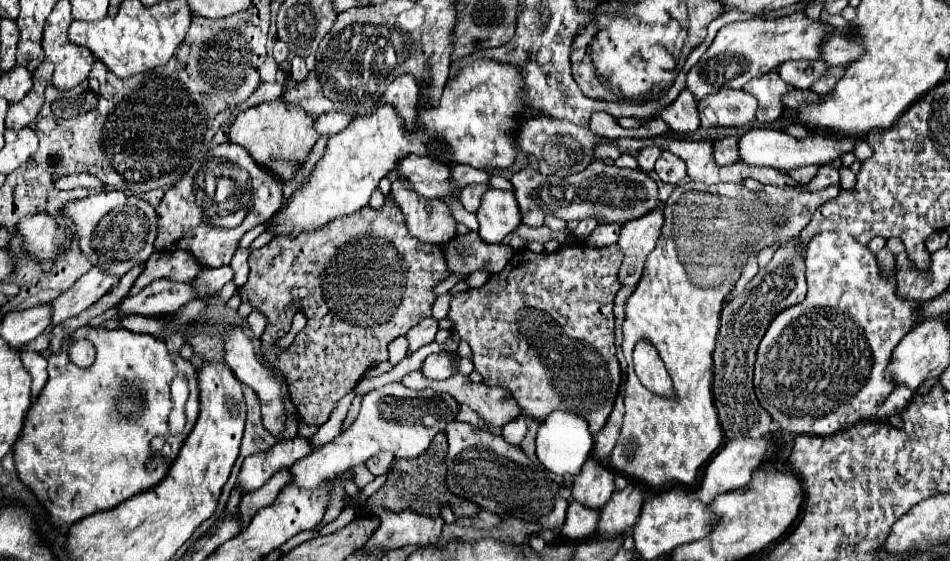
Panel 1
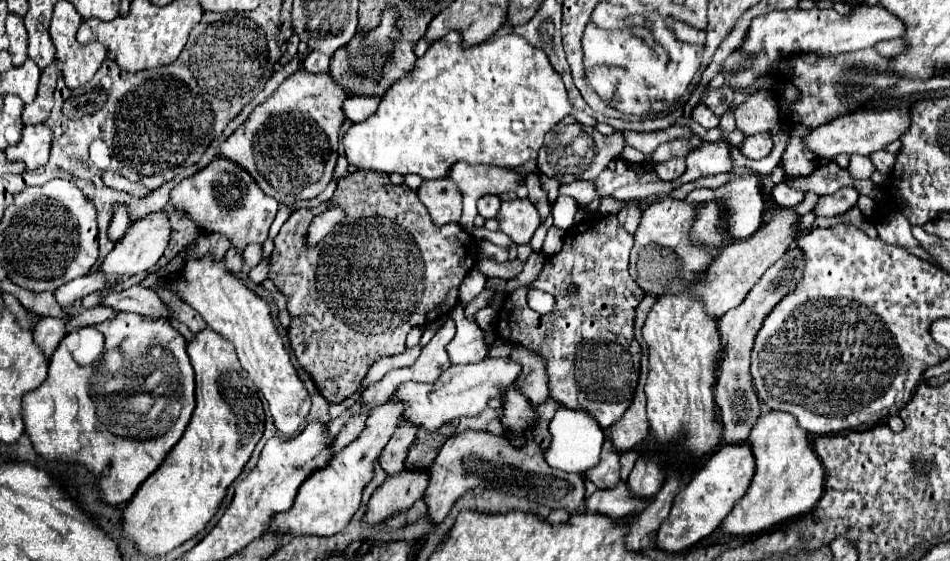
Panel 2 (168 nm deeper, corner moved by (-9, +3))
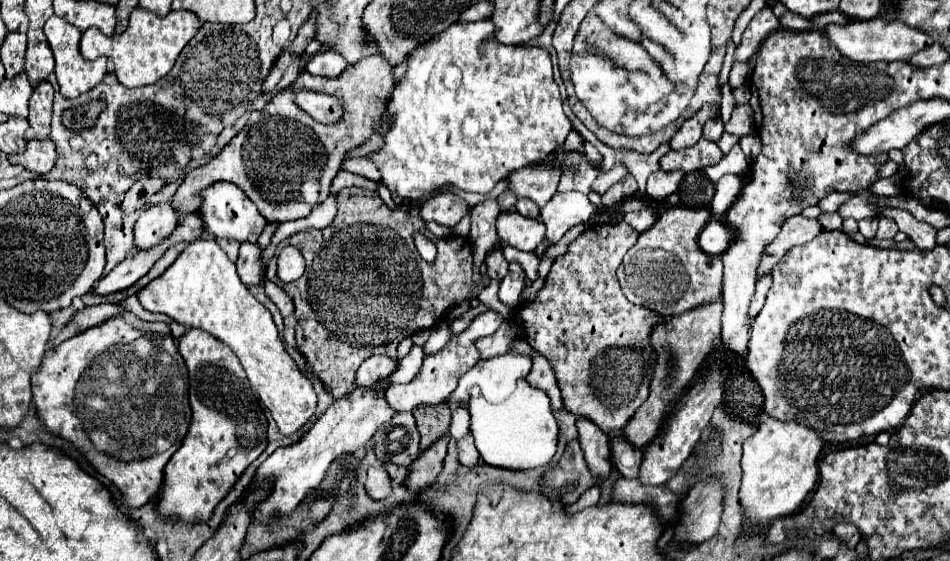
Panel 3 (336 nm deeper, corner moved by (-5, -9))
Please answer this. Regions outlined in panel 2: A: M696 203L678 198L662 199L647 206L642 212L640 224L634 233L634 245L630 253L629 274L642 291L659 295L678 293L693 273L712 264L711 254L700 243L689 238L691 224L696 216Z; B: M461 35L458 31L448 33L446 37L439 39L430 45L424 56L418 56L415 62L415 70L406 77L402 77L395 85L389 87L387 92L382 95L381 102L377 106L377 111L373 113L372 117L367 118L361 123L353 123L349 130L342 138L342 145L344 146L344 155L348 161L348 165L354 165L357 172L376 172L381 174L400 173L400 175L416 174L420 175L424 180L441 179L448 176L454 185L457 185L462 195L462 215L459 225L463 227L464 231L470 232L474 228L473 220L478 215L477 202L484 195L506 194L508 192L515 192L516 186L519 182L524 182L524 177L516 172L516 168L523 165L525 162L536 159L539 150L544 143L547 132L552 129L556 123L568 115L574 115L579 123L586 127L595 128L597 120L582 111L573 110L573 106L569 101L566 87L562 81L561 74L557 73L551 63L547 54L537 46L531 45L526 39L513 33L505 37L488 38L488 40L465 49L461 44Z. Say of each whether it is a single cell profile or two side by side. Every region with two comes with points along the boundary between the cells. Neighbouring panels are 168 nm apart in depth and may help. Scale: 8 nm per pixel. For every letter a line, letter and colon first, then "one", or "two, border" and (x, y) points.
A: one
B: two, border (514, 169), (493, 164), (472, 164), (461, 160), (455, 162), (448, 169), (448, 175)

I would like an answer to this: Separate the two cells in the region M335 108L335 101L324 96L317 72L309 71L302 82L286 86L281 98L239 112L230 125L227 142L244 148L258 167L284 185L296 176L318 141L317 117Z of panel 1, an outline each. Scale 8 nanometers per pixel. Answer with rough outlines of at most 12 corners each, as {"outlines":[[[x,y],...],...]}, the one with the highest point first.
{"outlines":[[[316,71],[286,86],[281,98],[314,117],[337,108],[324,96]],[[278,98],[239,112],[227,142],[284,185],[318,141],[316,119]]]}

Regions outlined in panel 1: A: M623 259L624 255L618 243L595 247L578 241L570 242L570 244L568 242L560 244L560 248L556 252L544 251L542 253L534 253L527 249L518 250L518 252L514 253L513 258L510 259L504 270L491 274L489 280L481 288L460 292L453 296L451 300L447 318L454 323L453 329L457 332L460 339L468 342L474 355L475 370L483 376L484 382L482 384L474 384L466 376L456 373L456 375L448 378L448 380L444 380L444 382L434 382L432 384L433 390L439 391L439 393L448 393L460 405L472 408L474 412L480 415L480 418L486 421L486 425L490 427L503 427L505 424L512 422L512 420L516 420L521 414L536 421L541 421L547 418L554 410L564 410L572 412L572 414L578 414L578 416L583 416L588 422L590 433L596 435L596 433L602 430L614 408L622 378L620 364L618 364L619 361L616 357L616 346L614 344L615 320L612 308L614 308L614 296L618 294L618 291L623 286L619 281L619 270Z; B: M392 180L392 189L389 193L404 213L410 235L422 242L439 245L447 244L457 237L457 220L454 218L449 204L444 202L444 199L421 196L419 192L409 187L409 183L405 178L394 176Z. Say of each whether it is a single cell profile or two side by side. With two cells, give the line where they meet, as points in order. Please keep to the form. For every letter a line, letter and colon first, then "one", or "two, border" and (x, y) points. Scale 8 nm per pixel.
A: two, border (482, 383), (507, 388), (522, 413)
B: one

